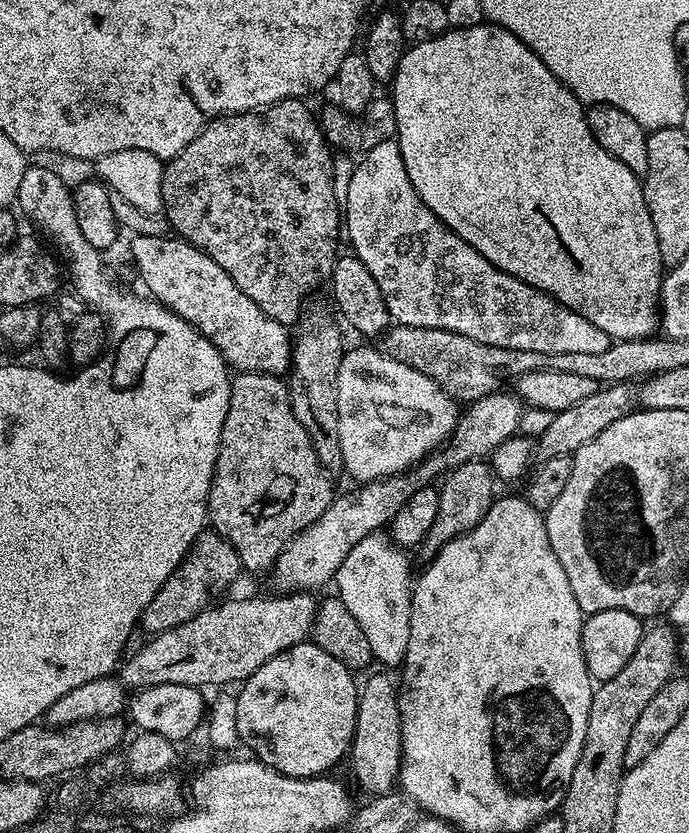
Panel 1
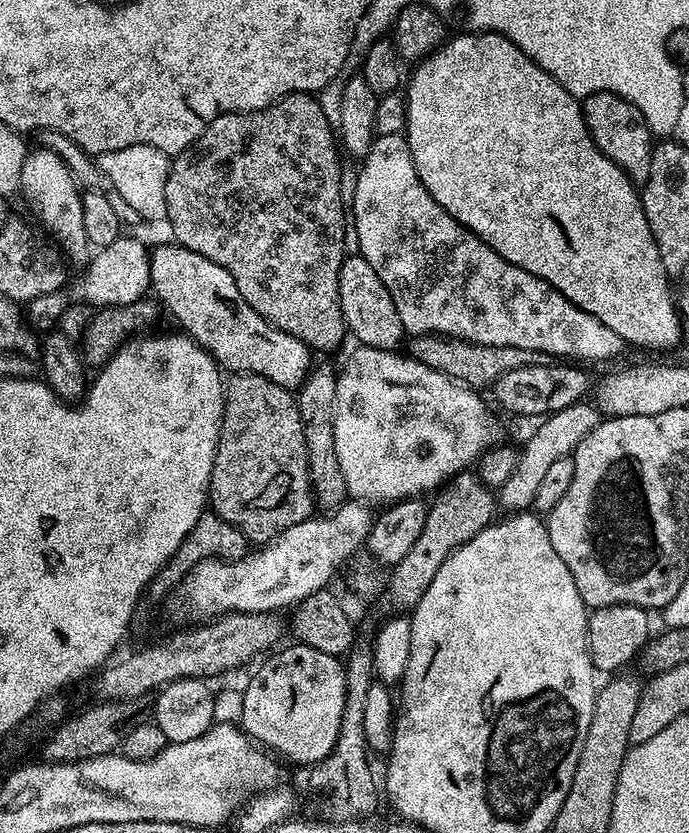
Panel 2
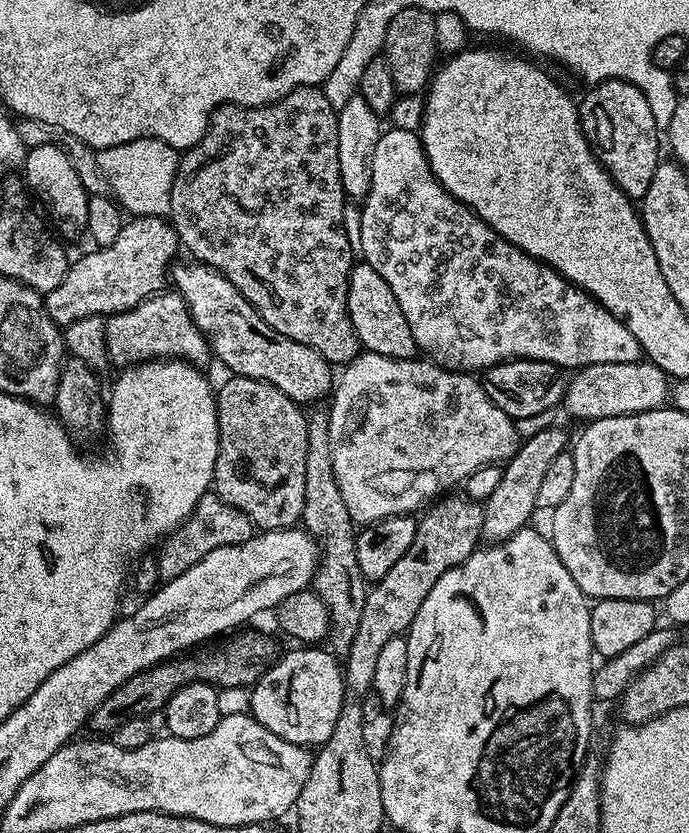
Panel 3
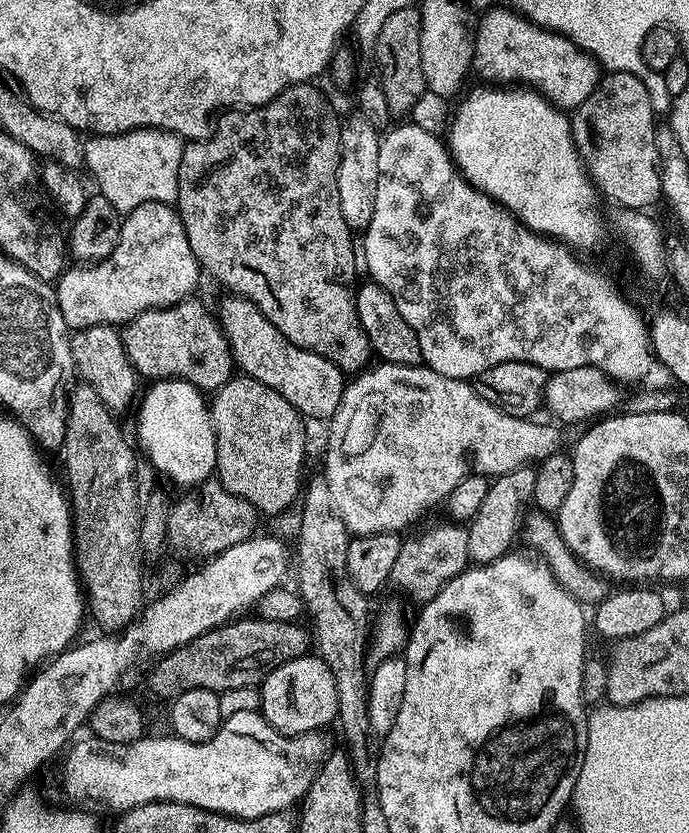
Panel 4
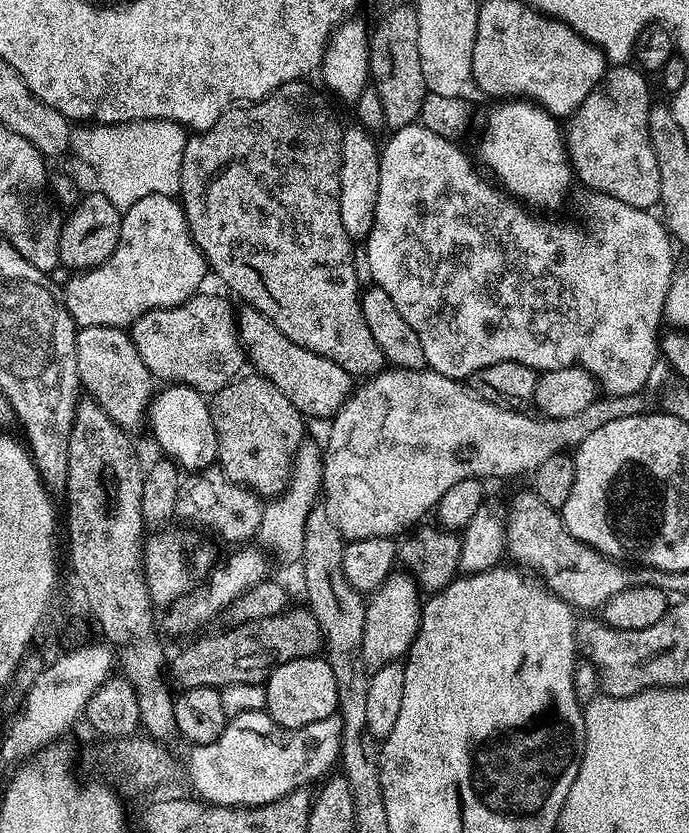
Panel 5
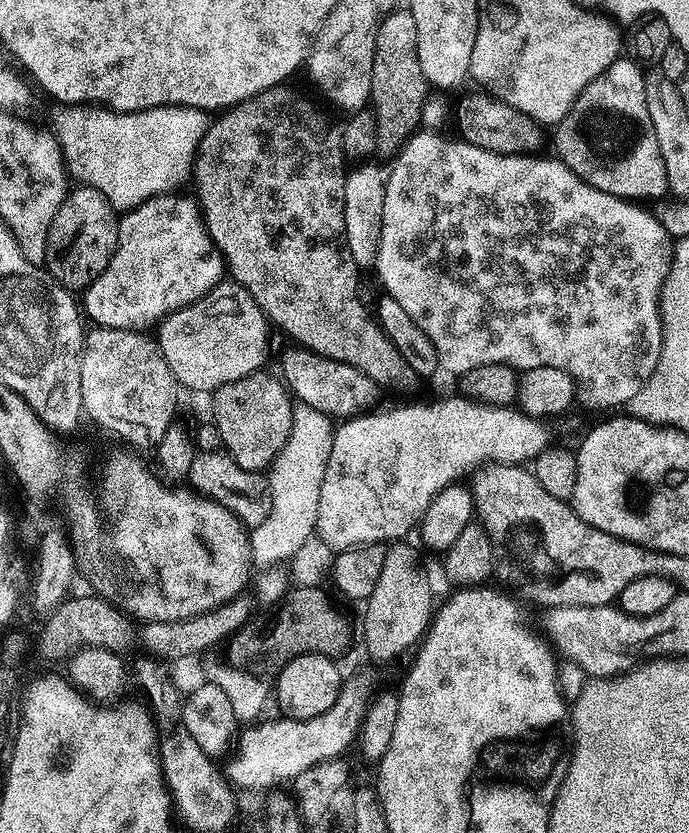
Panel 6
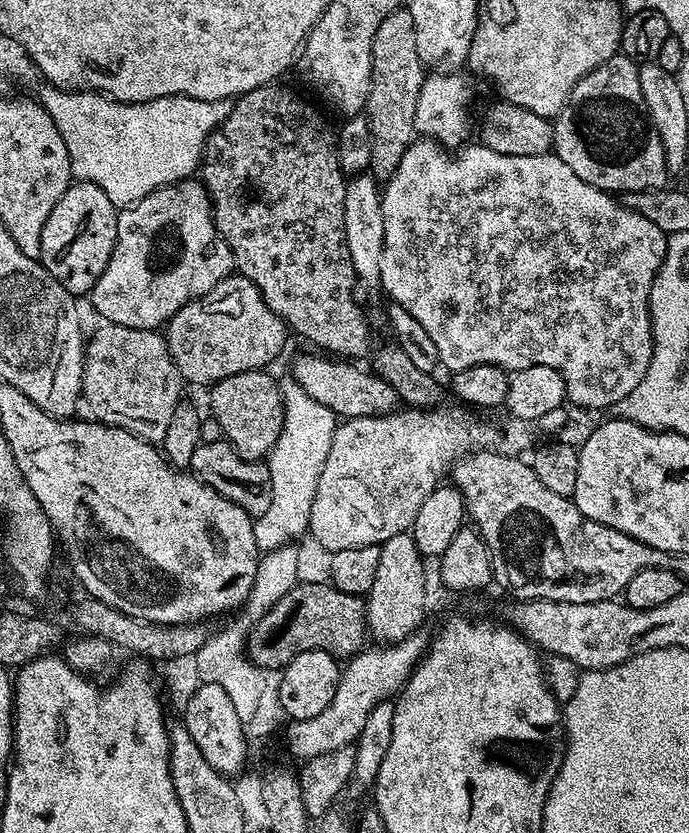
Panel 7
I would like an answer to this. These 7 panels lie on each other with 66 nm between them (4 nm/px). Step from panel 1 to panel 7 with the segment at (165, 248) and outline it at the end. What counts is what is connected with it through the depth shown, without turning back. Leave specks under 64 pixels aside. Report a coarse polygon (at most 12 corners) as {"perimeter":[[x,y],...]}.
{"perimeter":[[300,356],[301,390],[340,418],[385,411],[388,383],[340,358]]}

